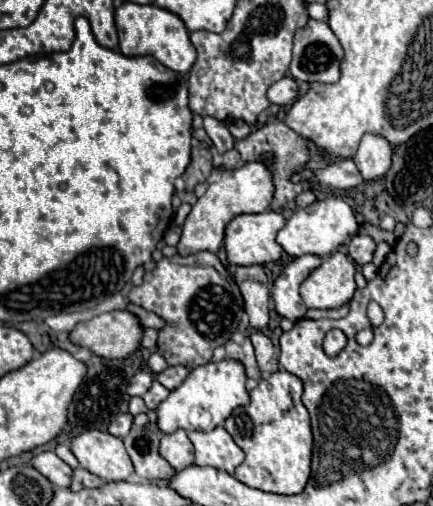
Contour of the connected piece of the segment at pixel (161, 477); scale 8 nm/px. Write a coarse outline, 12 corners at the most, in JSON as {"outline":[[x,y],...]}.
{"outline":[[133,425],[123,439],[135,473],[165,483],[175,469],[159,455],[161,433]]}

